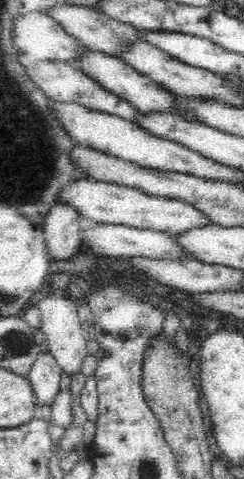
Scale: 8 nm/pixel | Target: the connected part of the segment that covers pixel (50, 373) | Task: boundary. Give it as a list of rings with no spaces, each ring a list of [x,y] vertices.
[[[49,353],[40,354],[37,357],[26,379],[29,380],[29,385],[33,389],[38,407],[49,407],[57,400],[60,393],[61,373]]]

